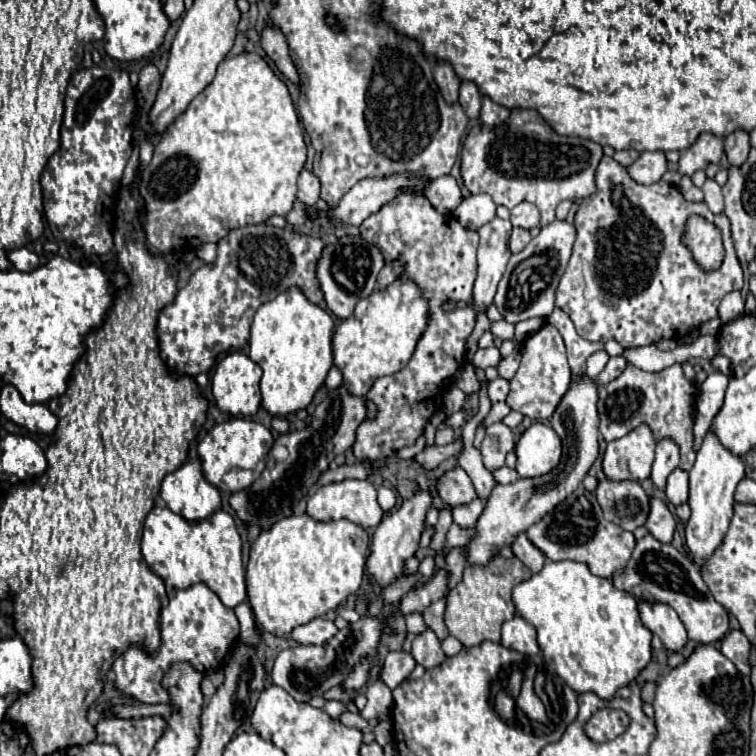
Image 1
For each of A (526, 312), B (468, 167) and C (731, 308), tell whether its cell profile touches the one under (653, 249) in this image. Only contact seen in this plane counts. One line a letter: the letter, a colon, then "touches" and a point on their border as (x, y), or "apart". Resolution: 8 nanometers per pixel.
A: touches (567, 263)
B: touches (594, 180)
C: touches (722, 298)

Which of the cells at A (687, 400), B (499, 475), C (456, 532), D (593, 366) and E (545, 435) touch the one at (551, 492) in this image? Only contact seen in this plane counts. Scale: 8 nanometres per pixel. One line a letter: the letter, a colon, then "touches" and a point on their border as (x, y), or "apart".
A: touches (597, 410)
B: touches (507, 484)
C: touches (473, 537)
D: touches (589, 376)
E: touches (559, 459)

